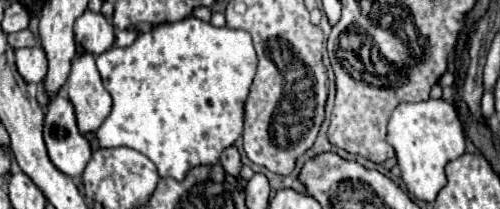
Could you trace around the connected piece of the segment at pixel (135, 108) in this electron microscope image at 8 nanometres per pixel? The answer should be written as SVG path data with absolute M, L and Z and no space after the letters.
M189 16L185 20L159 24L149 32L141 32L127 48L113 46L97 56L97 68L105 90L113 98L111 114L97 130L99 146L133 148L157 166L161 178L181 182L195 166L219 164L221 152L233 146L243 134L243 104L257 70L257 54L249 32L227 26L215 28L209 22Z

